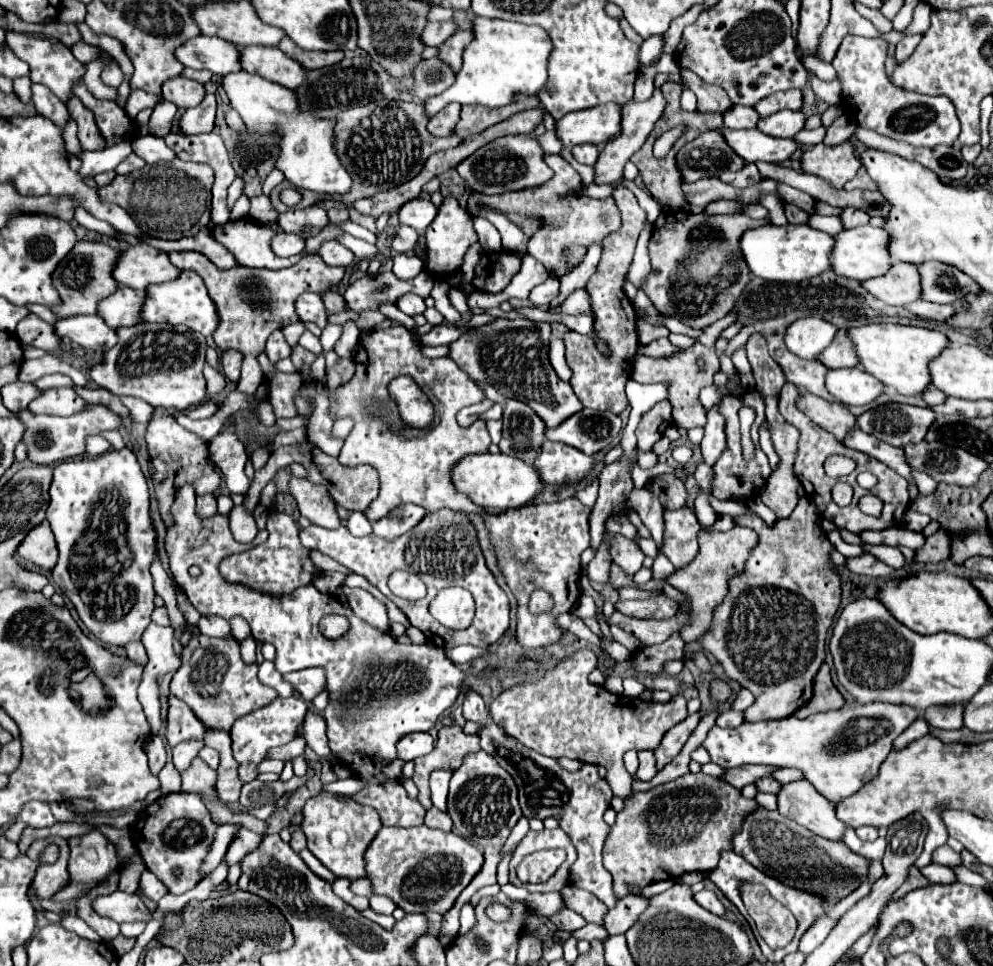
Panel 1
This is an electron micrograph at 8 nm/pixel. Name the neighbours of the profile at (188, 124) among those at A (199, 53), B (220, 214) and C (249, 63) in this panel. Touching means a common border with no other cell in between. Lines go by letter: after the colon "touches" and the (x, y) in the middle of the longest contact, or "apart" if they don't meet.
A: apart
B: touches (192, 134)
C: apart

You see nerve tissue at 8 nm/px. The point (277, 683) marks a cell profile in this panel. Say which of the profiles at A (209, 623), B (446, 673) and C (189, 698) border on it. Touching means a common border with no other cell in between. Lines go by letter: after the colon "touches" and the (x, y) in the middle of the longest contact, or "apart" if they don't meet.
A: apart
B: touches (277, 669)
C: touches (263, 683)

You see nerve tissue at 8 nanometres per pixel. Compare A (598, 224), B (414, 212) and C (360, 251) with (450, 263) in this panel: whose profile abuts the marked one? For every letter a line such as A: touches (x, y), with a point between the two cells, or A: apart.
A: touches (470, 213)
B: touches (432, 220)
C: apart

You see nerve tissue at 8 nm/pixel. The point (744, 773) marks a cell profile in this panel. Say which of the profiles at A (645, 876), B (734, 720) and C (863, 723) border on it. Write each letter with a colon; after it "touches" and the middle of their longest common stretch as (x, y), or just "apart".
A: touches (729, 783)
B: apart
C: touches (753, 764)

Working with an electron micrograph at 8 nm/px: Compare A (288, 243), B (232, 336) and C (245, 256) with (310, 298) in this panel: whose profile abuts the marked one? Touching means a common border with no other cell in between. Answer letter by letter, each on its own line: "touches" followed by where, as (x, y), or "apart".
A: apart
B: touches (298, 296)
C: apart

